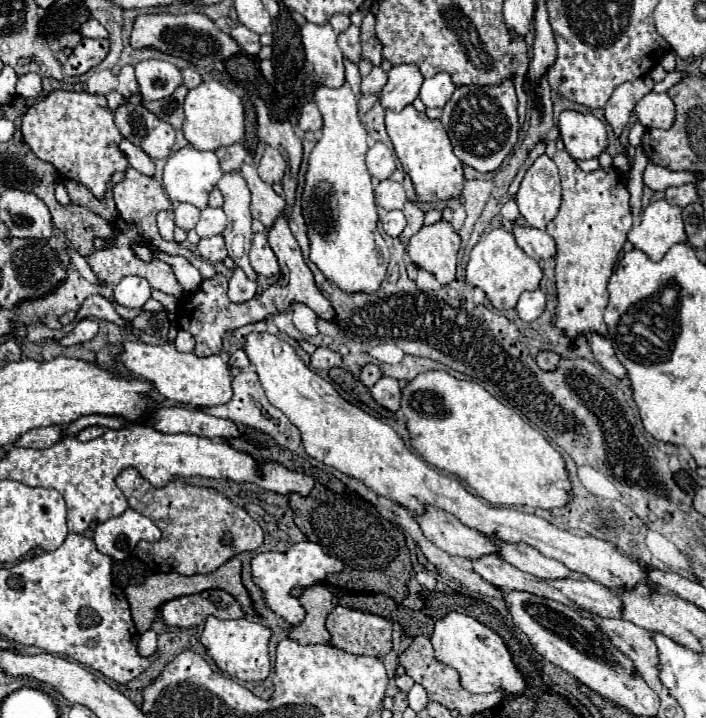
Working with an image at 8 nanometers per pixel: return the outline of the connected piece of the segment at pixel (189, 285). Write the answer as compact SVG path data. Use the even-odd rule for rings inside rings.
M166 254L162 258L164 258L164 262L168 262L172 266L178 282L182 284L184 294L192 294L192 292L196 292L196 288L200 288L202 276L186 258L182 258L182 256L166 256Z

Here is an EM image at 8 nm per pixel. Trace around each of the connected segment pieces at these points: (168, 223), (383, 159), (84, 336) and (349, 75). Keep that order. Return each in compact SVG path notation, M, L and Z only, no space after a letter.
M164 210L158 214L158 230L164 240L174 240L172 238L172 230L174 230L174 212L172 210Z
M376 142L368 154L366 154L366 166L368 166L368 172L378 178L378 180L386 180L390 178L390 174L396 170L396 164L394 164L394 156L390 152L388 146L384 146L382 142Z
M80 320L80 322L76 322L76 326L68 334L64 334L58 340L58 344L60 346L74 346L74 344L80 344L80 342L88 342L96 336L96 332L98 332L96 320Z
M344 60L344 66L346 66L346 80L352 86L352 92L358 96L360 94L360 72L358 72L358 66L352 64L350 60Z

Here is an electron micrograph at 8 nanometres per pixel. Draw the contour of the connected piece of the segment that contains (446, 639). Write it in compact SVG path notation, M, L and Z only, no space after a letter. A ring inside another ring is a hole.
M450 612L436 622L430 642L434 646L436 660L460 674L460 684L464 690L474 694L490 694L502 690L506 696L522 694L526 690L526 682L520 670L514 666L504 640L494 630L480 624L476 618L460 612Z

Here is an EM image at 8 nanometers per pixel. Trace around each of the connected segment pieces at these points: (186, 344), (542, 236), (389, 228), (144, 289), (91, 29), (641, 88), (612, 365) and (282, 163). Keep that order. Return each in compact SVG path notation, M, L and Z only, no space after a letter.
M180 330L180 332L178 332L178 336L176 336L176 340L174 340L174 344L176 344L178 352L192 352L196 342L194 342L194 336L192 336L190 332Z
M514 224L514 238L518 246L534 260L546 260L556 256L556 242L544 230Z
M390 210L380 218L380 222L382 222L382 228L388 236L398 238L406 226L406 216L402 210Z
M126 276L118 286L114 286L114 300L128 308L142 308L150 298L150 292L152 288L148 280L140 276Z
M94 18L86 20L84 26L80 26L78 32L80 32L84 38L108 38L108 32L104 30L104 26L102 26L98 20L94 20Z
M642 76L638 80L632 82L624 82L620 84L614 94L610 96L610 100L606 102L604 108L604 116L608 120L608 124L614 128L614 132L622 132L622 128L628 124L630 114L634 110L634 104L646 96L648 92L652 92L654 88L654 80L650 76Z
M590 334L590 348L592 348L592 354L594 358L600 362L600 366L604 370L608 370L610 374L614 374L616 378L624 378L626 376L626 370L624 366L618 362L616 354L614 354L614 348L612 348L612 342L600 334Z
M266 148L264 156L258 164L258 174L266 184L278 184L282 182L286 172L286 160L282 158L282 154L276 148Z

